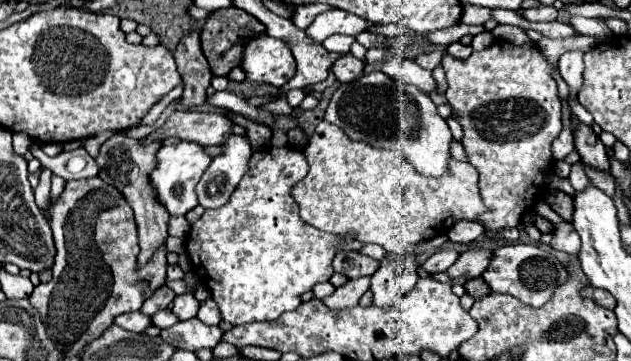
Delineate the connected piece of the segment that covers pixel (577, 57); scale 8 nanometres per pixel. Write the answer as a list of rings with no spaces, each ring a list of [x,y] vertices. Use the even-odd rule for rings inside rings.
[[[569,51],[559,59],[559,73],[569,85],[569,91],[573,95],[579,93],[583,85],[583,53],[581,51]]]

